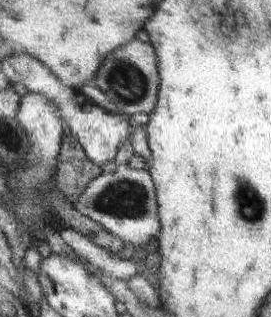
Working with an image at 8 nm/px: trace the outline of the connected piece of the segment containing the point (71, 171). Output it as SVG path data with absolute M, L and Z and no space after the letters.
M70 133L64 135L57 155L56 184L60 192L74 203L88 183L102 174L100 165L92 163L78 140Z

